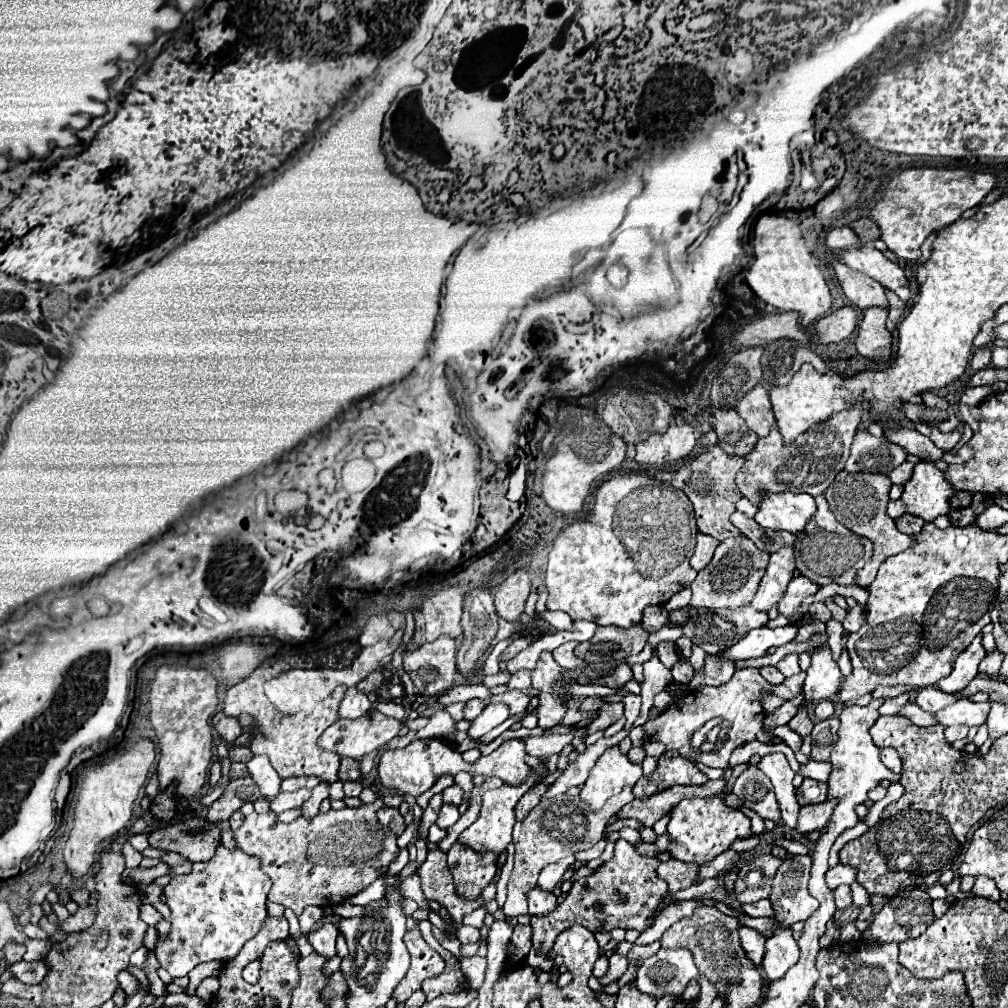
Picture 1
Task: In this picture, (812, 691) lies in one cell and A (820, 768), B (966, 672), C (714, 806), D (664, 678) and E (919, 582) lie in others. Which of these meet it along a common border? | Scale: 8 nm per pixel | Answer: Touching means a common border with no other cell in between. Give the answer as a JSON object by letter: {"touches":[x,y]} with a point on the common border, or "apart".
{"A":"apart","B":"apart","C":"apart","D":"apart","E":{"touches":[839,688]}}

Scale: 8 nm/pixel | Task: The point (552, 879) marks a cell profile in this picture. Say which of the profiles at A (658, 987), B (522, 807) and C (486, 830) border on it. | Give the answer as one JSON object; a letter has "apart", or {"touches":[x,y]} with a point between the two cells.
{"A":"apart","B":"apart","C":"apart"}

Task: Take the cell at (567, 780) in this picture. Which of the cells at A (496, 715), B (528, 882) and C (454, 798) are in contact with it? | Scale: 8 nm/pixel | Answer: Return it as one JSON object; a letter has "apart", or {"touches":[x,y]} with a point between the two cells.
{"A":"apart","B":{"touches":[553,798]},"C":"apart"}

